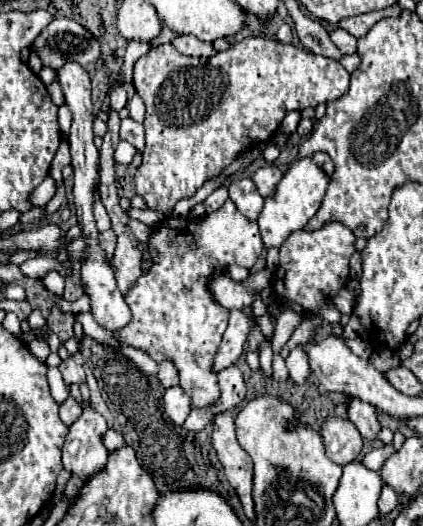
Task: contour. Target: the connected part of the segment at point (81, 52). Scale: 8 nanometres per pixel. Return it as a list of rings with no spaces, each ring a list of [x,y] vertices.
[[[55,18],[31,46],[45,68],[59,72],[63,62],[79,62],[87,72],[99,58],[99,40],[69,18]]]

